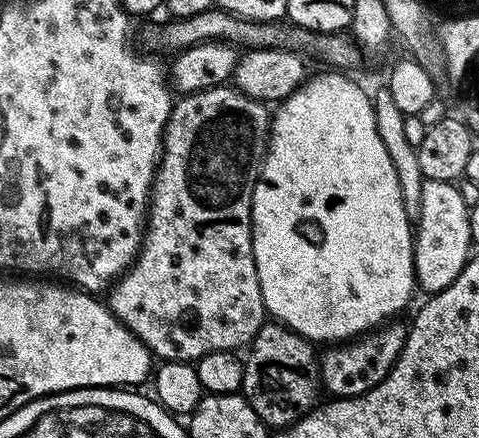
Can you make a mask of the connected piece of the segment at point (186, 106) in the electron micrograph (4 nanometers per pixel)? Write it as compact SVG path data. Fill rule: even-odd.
M232 84L216 85L213 89L198 93L184 94L174 104L165 124L165 144L161 150L161 164L153 178L153 192L149 198L147 228L141 238L141 249L133 265L108 290L107 308L119 318L127 328L149 349L154 358L161 361L188 361L195 363L211 351L237 351L248 346L253 336L266 324L267 314L263 303L263 291L259 287L259 271L255 267L253 254L253 192L257 178L261 176L261 165L265 161L265 151L269 148L269 122L271 109L264 101L256 101L240 93Z

